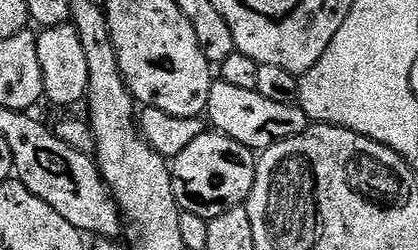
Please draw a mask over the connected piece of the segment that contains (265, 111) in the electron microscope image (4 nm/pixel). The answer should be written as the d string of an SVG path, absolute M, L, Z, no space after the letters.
M224 81L214 82L210 86L205 111L213 122L214 132L232 139L238 148L250 147L253 153L266 151L271 145L281 143L284 139L302 135L311 123L300 106L293 104L292 107L289 103L280 103L277 99L260 95L257 89L236 87Z

